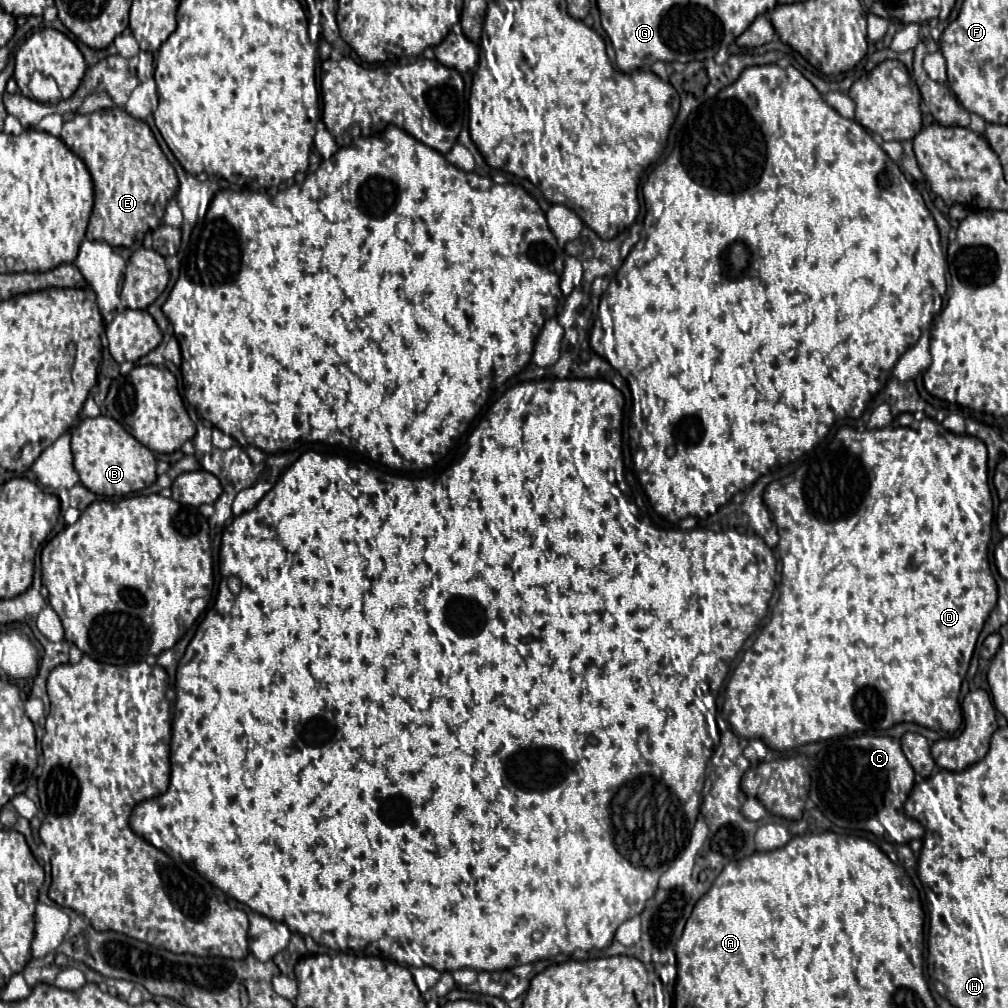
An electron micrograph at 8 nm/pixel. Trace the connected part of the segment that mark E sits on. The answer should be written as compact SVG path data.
M120 107L100 109L86 115L76 113L70 121L64 123L60 137L86 163L94 181L94 211L86 231L88 239L106 241L112 247L130 247L136 235L144 235L159 226L158 217L162 217L168 201L178 191L178 179L174 167L162 153L156 137L152 135L150 127L144 121L134 119Z

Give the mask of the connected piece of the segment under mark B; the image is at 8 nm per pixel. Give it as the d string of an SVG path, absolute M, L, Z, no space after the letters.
M94 417L82 419L72 433L72 455L74 469L80 475L84 487L96 495L122 497L128 493L142 491L156 481L156 457L154 453L136 441L116 419Z

